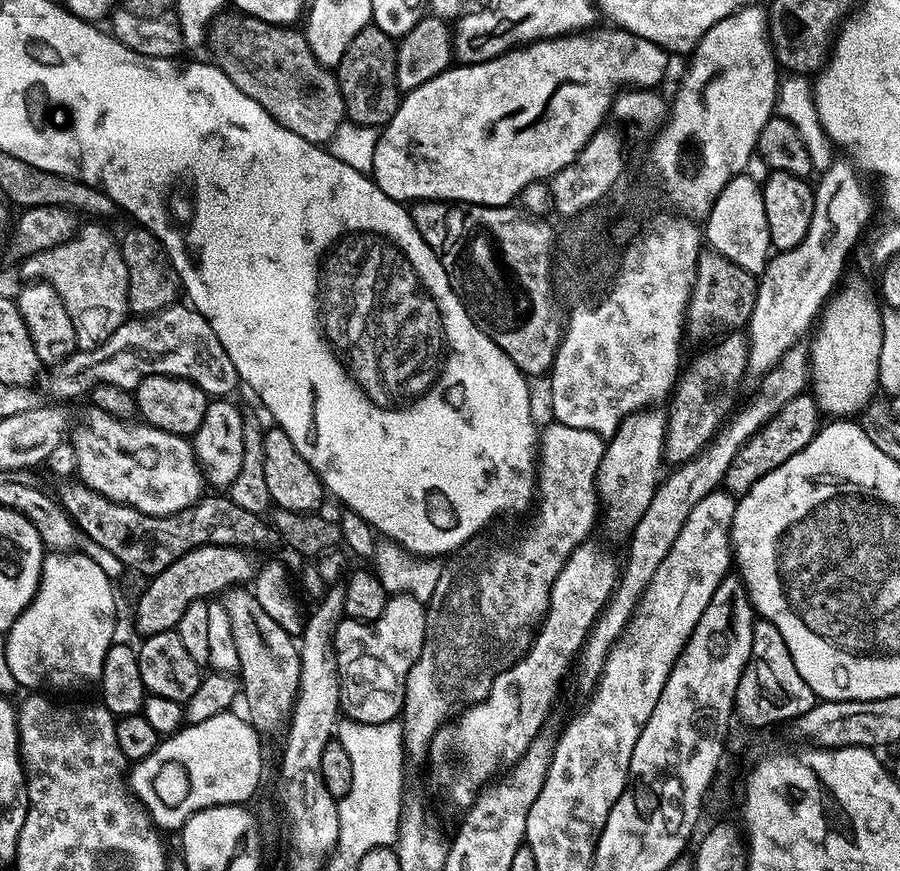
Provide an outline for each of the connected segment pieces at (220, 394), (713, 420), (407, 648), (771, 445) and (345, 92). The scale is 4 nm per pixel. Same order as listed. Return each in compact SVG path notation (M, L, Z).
M176 302L143 318L128 318L106 342L94 350L72 353L51 369L47 395L56 402L71 402L93 384L113 384L134 390L148 376L176 376L196 384L212 398L224 398L238 385L234 362L210 330L210 322L184 302Z
M740 330L729 331L727 335L717 348L694 357L689 362L688 369L686 364L679 373L670 396L672 405L666 408L664 454L669 465L679 466L697 456L737 407L736 395L740 392L740 383L746 379L746 373L740 369L740 364L748 364L749 339Z
M407 594L391 595L382 614L370 625L367 621L340 620L333 633L333 655L340 677L340 711L358 723L386 723L397 719L404 706L404 683L421 654L425 640L425 605Z
M801 394L790 398L790 402L786 402L786 406L782 406L782 410L778 410L778 414L771 416L743 444L738 450L738 454L734 454L734 462L730 462L730 470L726 470L724 475L723 487L737 498L743 496L744 493L750 490L750 486L754 486L754 482L758 482L758 478L770 474L770 470L782 466L782 462L786 462L786 458L798 454L798 450L802 450L807 446L821 427L822 413L815 396Z
M371 24L360 30L347 46L334 74L343 96L347 119L358 125L380 128L388 124L397 112L400 89L396 84L395 45L393 39Z

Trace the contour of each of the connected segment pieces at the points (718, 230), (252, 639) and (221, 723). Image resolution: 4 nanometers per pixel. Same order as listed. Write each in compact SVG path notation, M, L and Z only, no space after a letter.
M746 172L740 173L722 188L705 217L702 234L711 251L718 252L748 273L759 276L770 259L772 247L763 187L748 175Z
M245 587L229 589L223 597L224 609L230 616L230 626L234 635L234 644L238 649L240 678L240 692L244 706L252 706L258 724L262 724L262 734L270 736L272 732L285 727L291 717L291 712L296 703L297 691L300 689L301 658L297 641L271 616L267 615L253 594Z
M229 710L215 714L206 722L188 724L179 732L163 737L160 745L149 756L135 761L132 768L130 792L141 808L147 812L157 829L183 829L184 823L195 812L213 808L219 804L247 805L248 799L260 788L260 775L264 772L264 756L260 753L261 733L257 732L243 715L235 716Z

